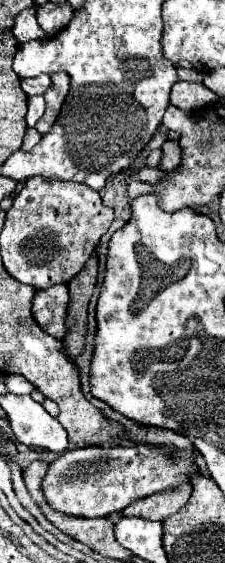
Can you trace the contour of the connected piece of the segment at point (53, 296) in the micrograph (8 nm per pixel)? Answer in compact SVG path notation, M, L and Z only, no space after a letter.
M59 284L57 288L47 288L47 292L35 292L31 302L33 320L41 326L43 332L55 338L65 336L65 314L67 314L69 290Z

